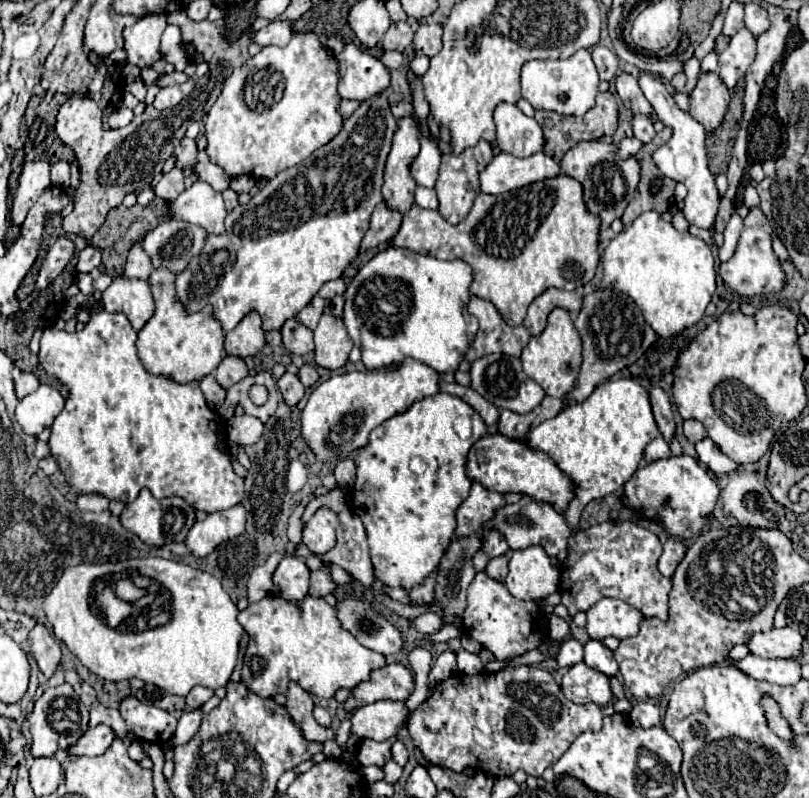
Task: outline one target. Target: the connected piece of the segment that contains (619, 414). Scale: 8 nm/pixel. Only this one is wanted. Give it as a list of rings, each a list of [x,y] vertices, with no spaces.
[[[631,379],[605,381],[583,403],[569,405],[553,419],[543,421],[527,435],[527,445],[545,451],[555,465],[573,481],[575,498],[565,513],[573,530],[579,527],[585,506],[607,493],[623,487],[639,469],[643,449],[661,434],[651,413],[647,389]]]

